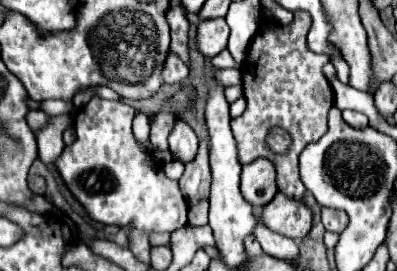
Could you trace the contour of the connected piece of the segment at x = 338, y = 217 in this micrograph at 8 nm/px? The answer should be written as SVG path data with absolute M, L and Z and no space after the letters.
M322 208L322 224L328 232L340 234L348 226L348 214L338 208Z

